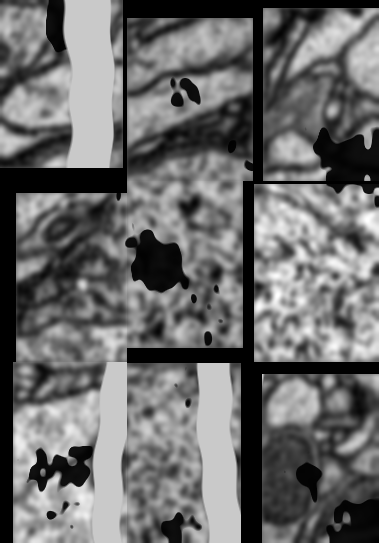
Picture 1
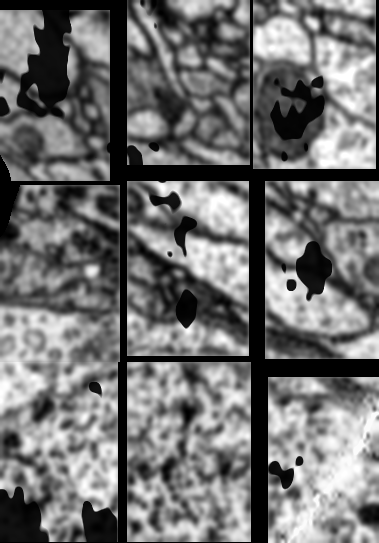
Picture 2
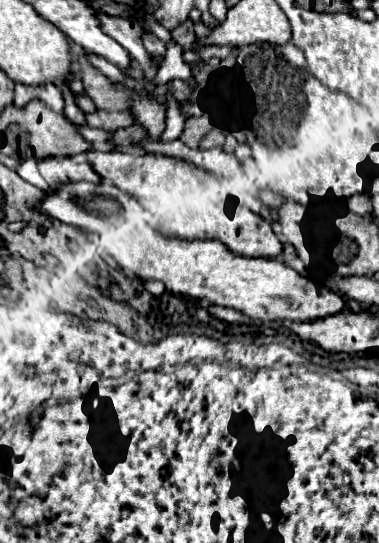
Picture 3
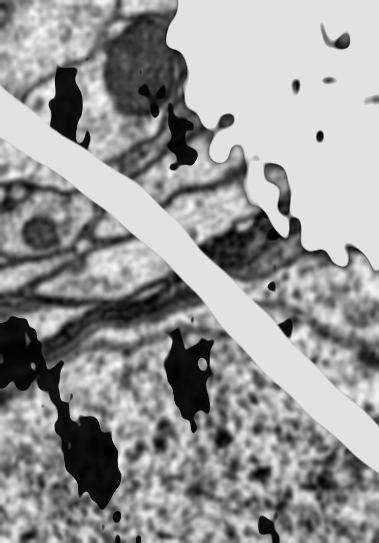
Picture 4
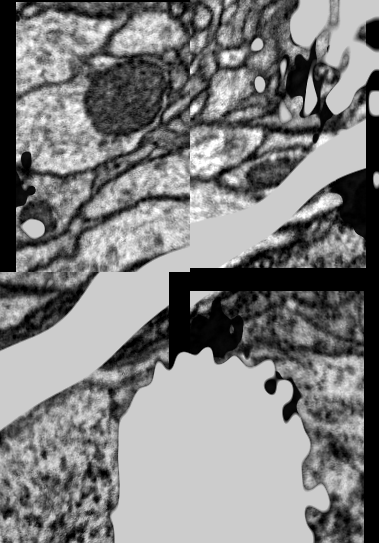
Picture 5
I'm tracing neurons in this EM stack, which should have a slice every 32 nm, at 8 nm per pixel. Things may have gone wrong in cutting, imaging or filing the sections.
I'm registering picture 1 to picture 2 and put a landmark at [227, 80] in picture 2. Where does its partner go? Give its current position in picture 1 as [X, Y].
[346, 456]

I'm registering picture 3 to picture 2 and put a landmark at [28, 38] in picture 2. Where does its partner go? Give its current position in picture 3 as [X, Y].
[6, 22]

